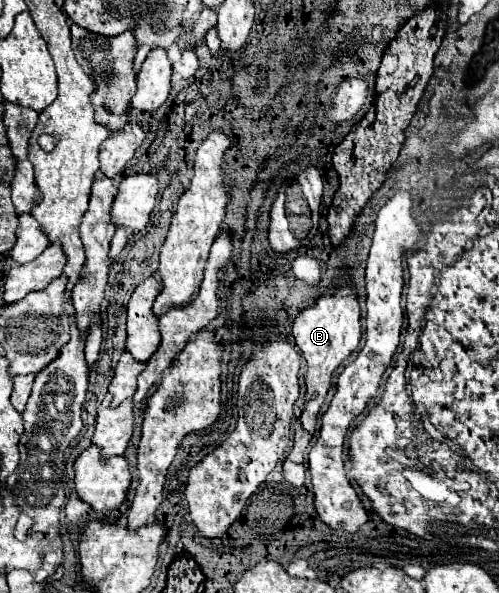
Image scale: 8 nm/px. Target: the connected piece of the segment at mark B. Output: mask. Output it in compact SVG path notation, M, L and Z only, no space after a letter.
M340 277L336 281L336 291L330 297L318 299L312 307L304 309L294 319L292 335L296 339L296 345L300 347L306 363L308 363L308 371L306 371L306 411L310 411L312 417L316 417L320 413L324 399L326 399L326 393L332 385L332 373L360 345L360 337L362 337L362 333L360 333L360 307L358 307L358 301L356 301L354 285L346 277Z

